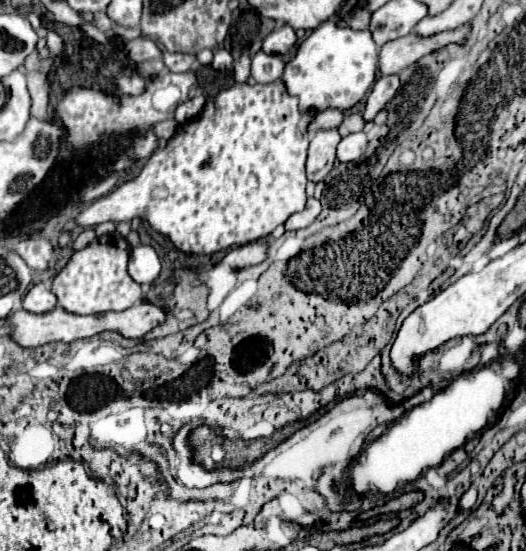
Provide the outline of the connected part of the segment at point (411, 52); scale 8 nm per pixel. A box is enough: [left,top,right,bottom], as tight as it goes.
[378,24,472,76]

